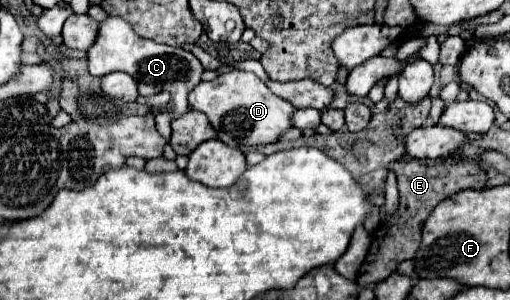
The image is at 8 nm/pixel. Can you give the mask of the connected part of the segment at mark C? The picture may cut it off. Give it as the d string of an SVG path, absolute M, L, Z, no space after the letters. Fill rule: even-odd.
M107 17L99 23L99 33L95 45L87 51L87 61L89 61L89 73L97 77L103 77L113 71L129 73L139 83L139 93L143 97L157 95L159 91L169 91L175 101L169 113L173 113L175 117L181 117L183 113L189 111L187 95L201 81L203 73L203 67L193 53L181 47L159 45L151 39L143 39L121 17Z

